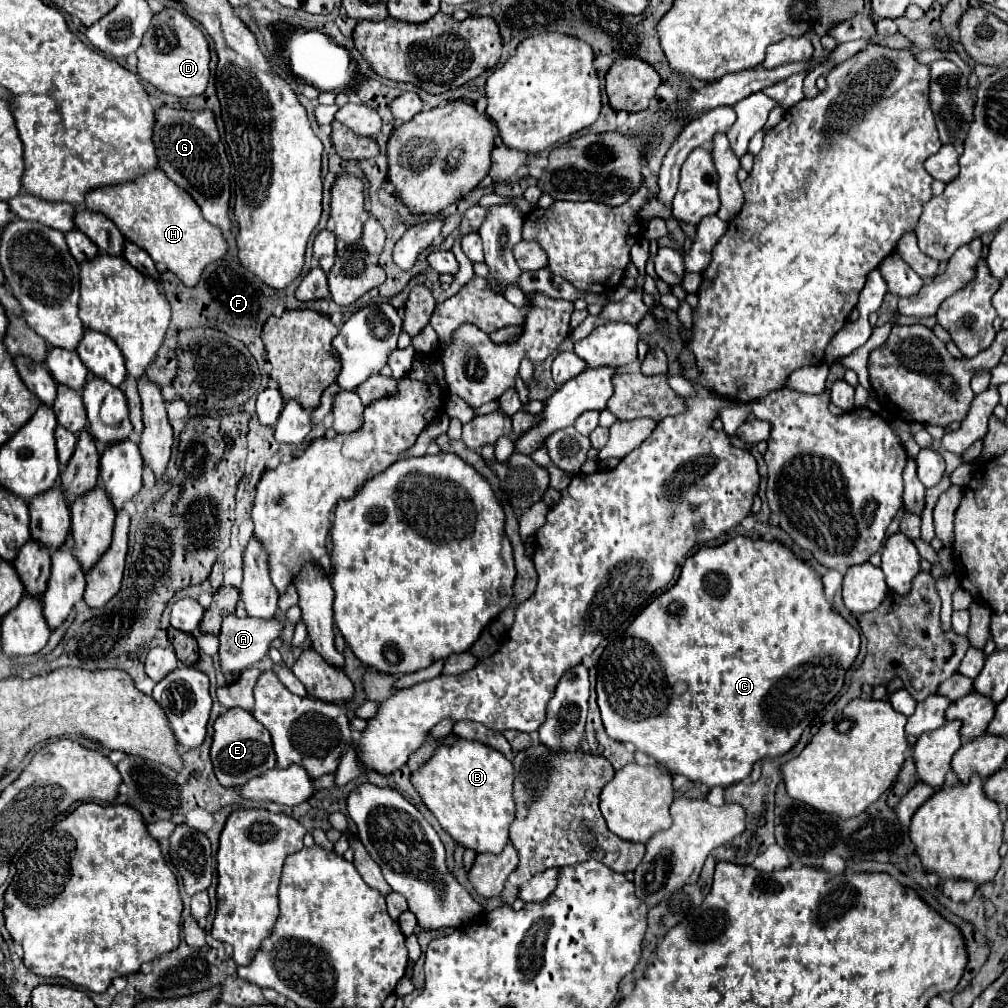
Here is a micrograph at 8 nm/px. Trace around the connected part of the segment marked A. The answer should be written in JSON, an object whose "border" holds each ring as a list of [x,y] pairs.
{"border":[[[227,615],[223,619],[223,627],[219,633],[219,643],[221,643],[219,657],[221,657],[221,669],[223,669],[225,679],[231,679],[233,673],[241,673],[249,665],[261,661],[267,655],[271,641],[277,639],[283,629],[285,629],[285,623],[279,619],[263,621],[263,619],[253,619],[253,617],[239,619],[237,615]]]}

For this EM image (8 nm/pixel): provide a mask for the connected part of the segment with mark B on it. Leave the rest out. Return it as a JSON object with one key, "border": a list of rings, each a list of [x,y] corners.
{"border":[[[455,737],[453,745],[439,743],[429,761],[425,761],[417,771],[411,773],[411,783],[421,795],[427,809],[437,817],[441,827],[463,847],[475,849],[477,853],[491,851],[501,853],[505,843],[509,841],[509,825],[515,819],[515,803],[511,797],[513,789],[513,765],[511,761],[479,741],[467,741],[463,737]]]}

